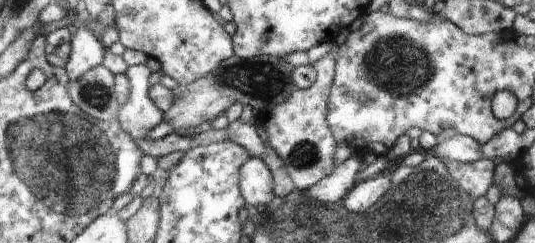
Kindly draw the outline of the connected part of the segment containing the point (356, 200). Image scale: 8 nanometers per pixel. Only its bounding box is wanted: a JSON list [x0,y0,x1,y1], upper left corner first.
[344,173,392,214]

